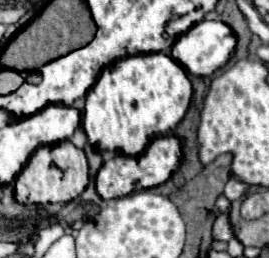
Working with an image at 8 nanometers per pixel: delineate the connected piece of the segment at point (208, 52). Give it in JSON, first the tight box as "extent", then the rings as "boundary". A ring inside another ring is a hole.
{"extent":[171,21,235,77],"boundary":[[[221,21],[193,25],[171,47],[171,57],[189,73],[209,77],[227,63],[235,49],[233,31]]]}

